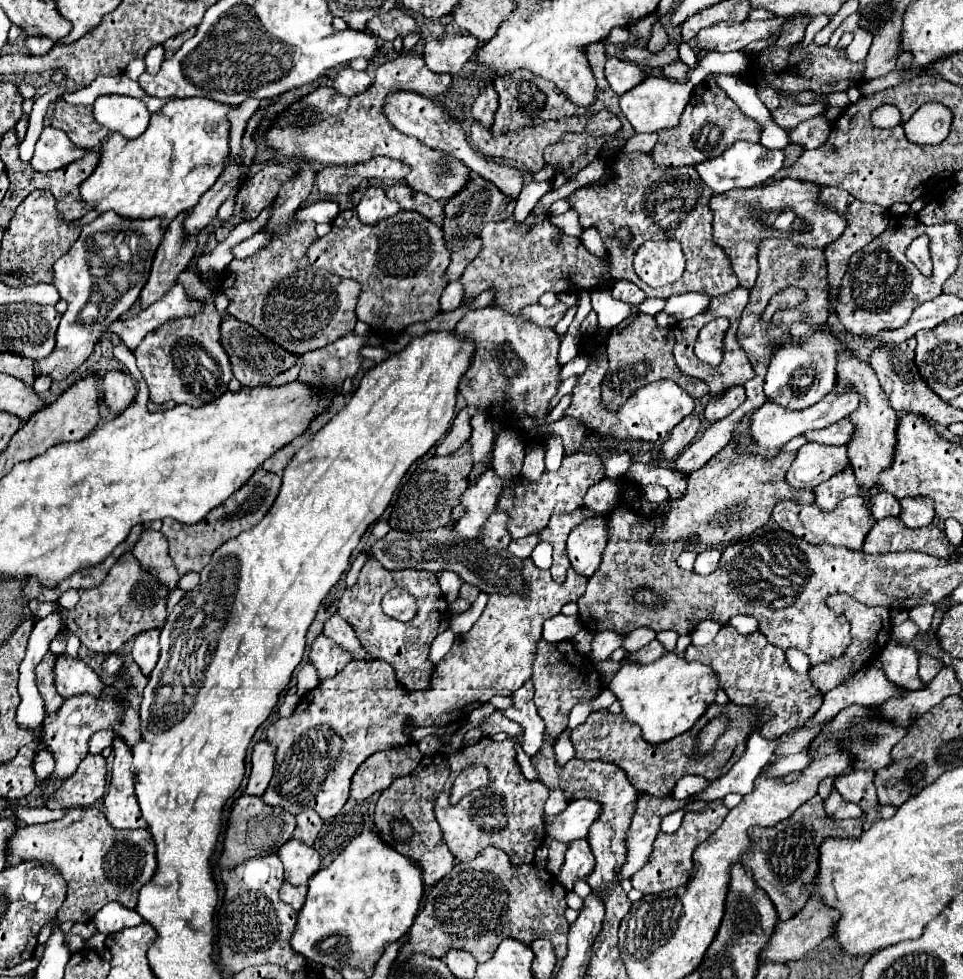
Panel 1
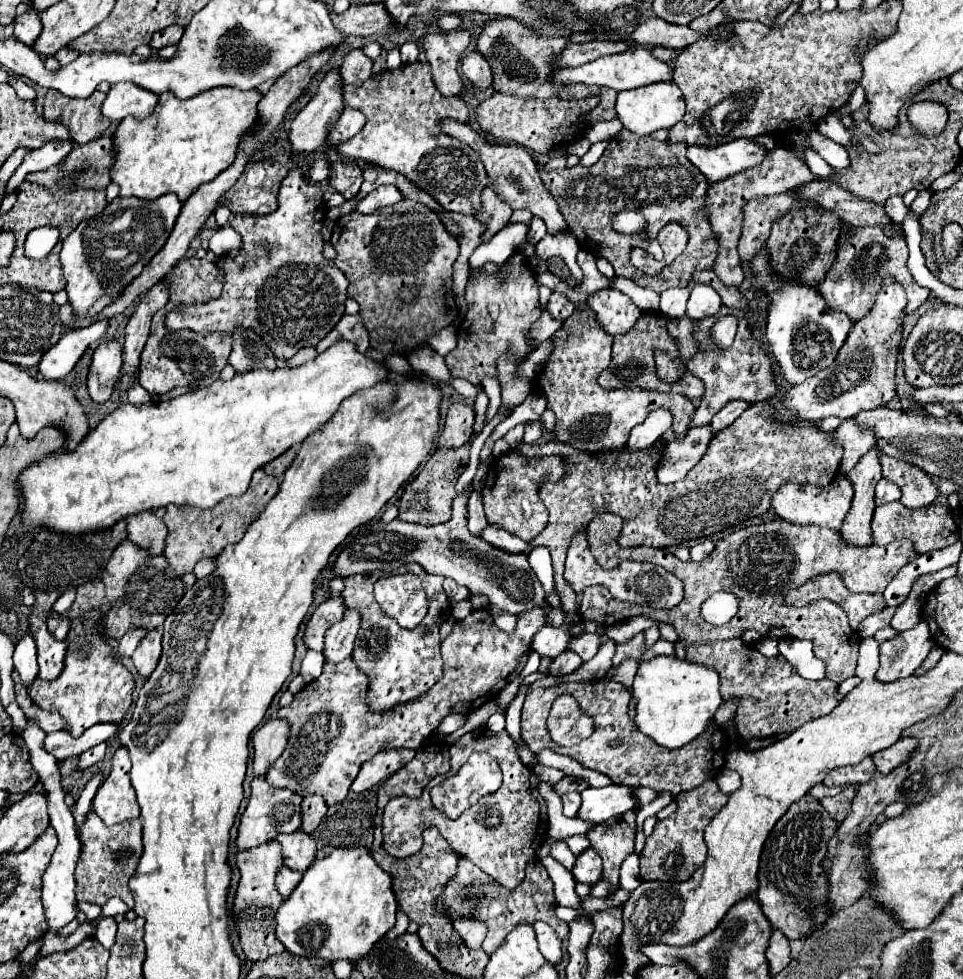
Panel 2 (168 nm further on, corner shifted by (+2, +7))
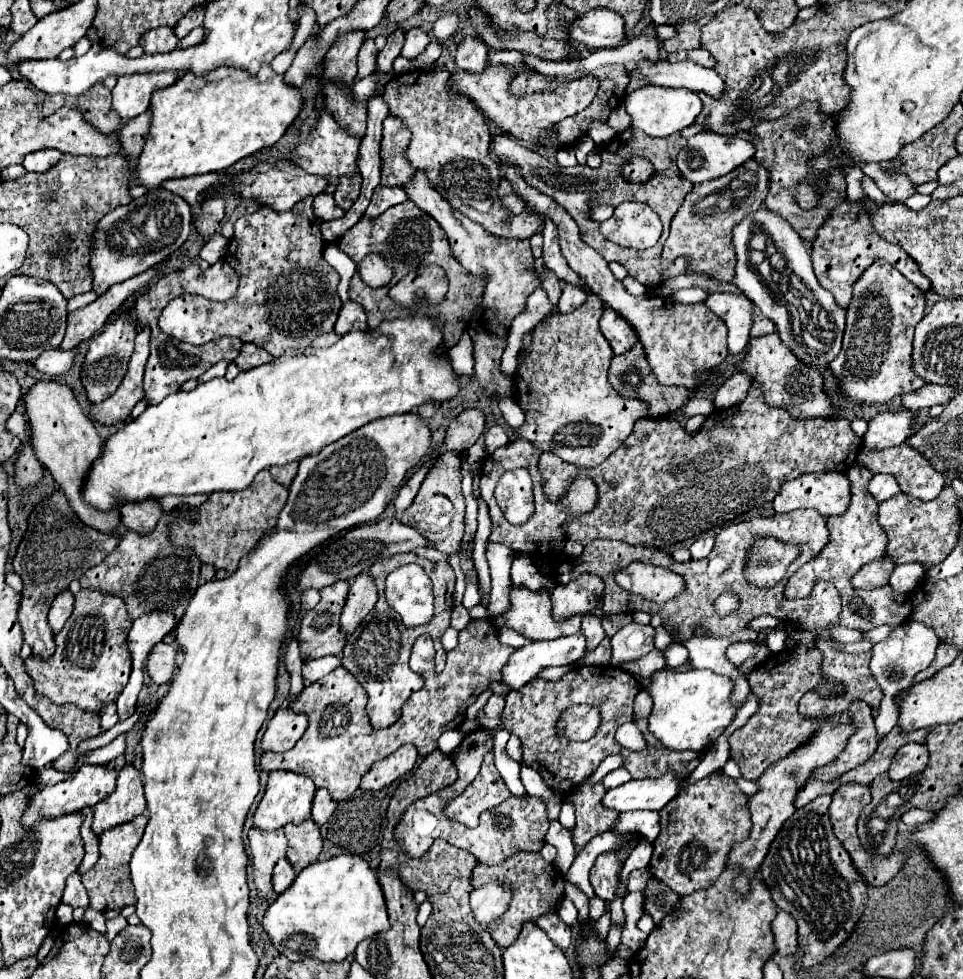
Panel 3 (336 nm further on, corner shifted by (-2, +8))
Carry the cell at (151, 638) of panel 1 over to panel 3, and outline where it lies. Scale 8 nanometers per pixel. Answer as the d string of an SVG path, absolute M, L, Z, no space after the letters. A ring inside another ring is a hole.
M160 642L154 646L152 654L148 656L146 670L156 684L168 684L172 680L176 670L176 654L178 654L178 644Z

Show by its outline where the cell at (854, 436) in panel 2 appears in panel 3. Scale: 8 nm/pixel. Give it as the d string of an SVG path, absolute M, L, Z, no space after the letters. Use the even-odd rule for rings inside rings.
M882 412L870 424L868 432L862 438L866 448L890 448L906 442L912 434L916 414L914 412Z

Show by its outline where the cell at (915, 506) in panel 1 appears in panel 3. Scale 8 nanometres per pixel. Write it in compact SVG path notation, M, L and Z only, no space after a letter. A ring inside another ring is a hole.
M902 444L902 446L894 446L894 448L884 448L884 450L870 450L870 448L862 448L860 456L858 456L860 466L868 468L872 474L878 472L888 472L896 478L900 490L908 496L916 496L920 500L932 500L936 498L942 488L944 488L944 476L940 472L936 472L936 468L932 468L932 462L928 458L924 458L924 454L916 452L912 446Z

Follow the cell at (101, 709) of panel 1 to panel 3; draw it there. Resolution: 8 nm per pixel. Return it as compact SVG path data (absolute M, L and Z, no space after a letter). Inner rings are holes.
M82 588L76 594L74 612L60 632L54 632L56 652L48 660L30 654L24 664L34 680L38 694L48 696L54 704L76 704L82 710L100 712L102 702L118 698L128 684L132 656L128 652L128 630L132 620L126 612L124 600L118 596Z

